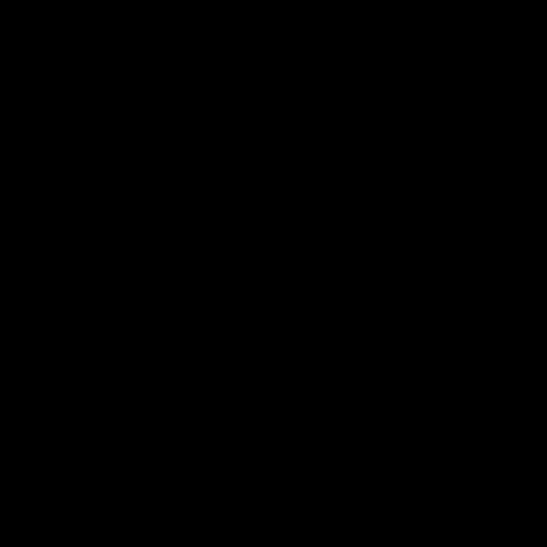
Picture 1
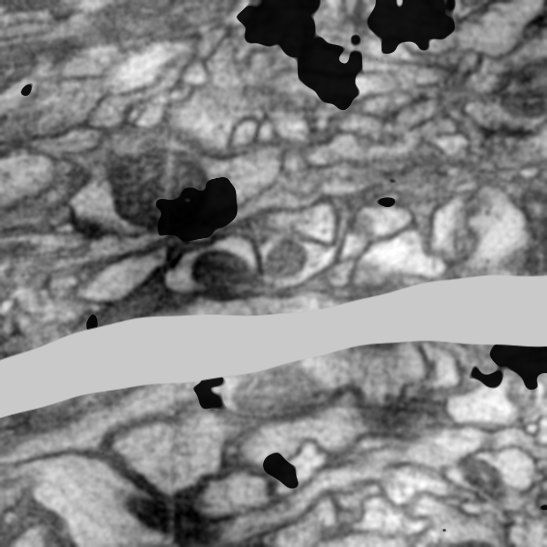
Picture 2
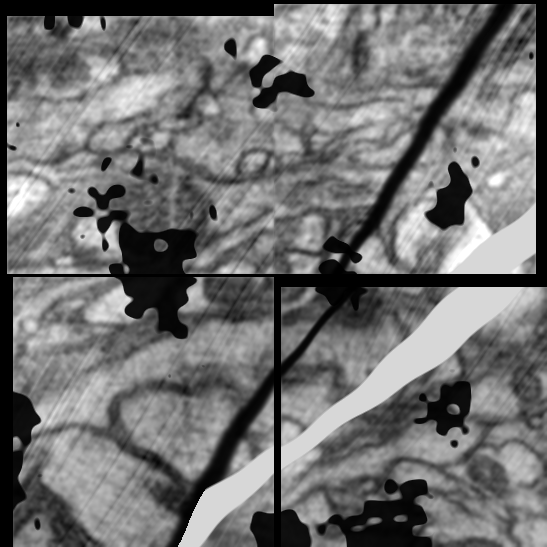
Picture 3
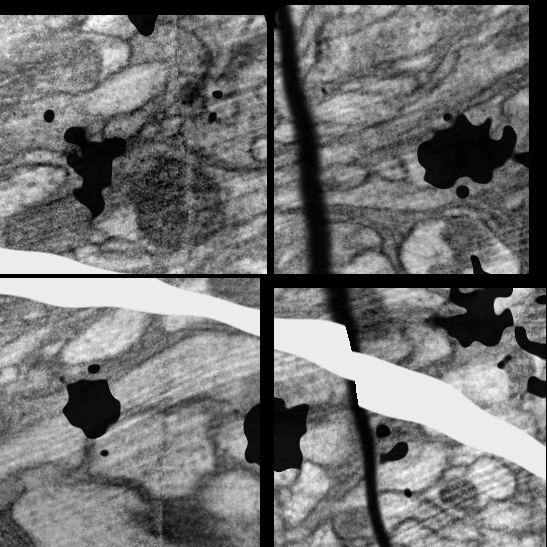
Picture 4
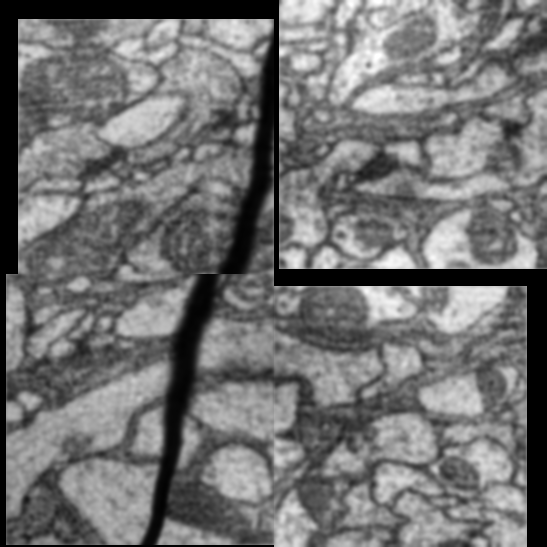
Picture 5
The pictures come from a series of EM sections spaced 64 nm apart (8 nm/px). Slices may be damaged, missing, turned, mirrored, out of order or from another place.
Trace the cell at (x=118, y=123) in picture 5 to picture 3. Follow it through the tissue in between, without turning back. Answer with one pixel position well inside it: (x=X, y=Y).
(x=130, y=98)

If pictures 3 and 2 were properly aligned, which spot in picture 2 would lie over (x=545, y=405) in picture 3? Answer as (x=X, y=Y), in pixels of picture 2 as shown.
(x=541, y=413)

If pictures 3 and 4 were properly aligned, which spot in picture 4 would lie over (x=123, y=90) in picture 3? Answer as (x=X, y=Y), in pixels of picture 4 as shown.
(x=133, y=79)

